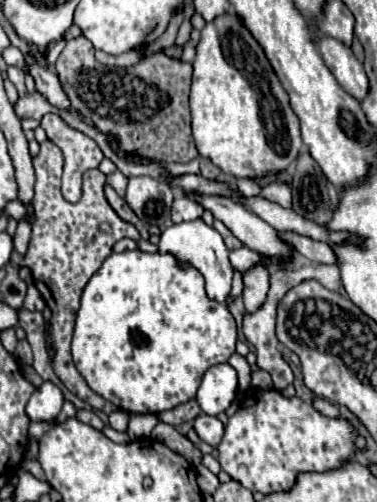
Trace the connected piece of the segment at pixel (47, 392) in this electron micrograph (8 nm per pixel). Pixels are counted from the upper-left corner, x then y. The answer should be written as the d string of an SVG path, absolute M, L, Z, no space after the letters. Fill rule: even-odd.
M43 382L27 404L27 416L35 422L53 420L59 416L63 406L63 394L53 382Z

